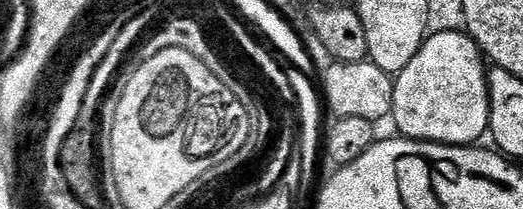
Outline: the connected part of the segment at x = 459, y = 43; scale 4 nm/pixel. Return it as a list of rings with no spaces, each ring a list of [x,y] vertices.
[[[462,29],[431,34],[395,78],[391,118],[400,135],[446,146],[470,146],[488,133],[491,91],[485,55]]]

